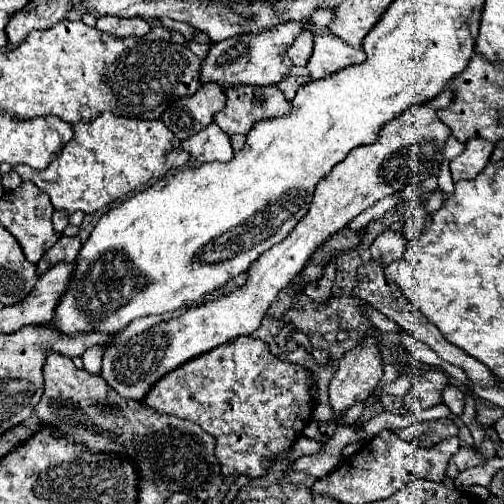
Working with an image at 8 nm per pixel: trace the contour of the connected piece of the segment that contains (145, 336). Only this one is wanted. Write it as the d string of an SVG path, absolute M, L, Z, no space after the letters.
M446 89L442 95L438 95L438 99L430 99L430 103L422 103L422 107L410 107L410 111L402 111L398 119L382 127L378 143L356 147L344 161L340 161L330 171L330 175L318 183L308 213L298 221L288 237L264 251L248 267L248 281L242 287L218 299L190 307L180 317L156 323L124 345L108 349L102 359L102 377L106 383L122 397L140 401L162 375L180 367L188 359L194 359L238 335L252 335L260 327L276 295L292 283L302 267L306 267L310 255L326 239L342 231L356 215L380 199L402 191L416 177L430 177L440 171L440 163L444 161L444 141L448 139L450 129L442 121L436 121L436 109L448 107L450 101L452 93Z

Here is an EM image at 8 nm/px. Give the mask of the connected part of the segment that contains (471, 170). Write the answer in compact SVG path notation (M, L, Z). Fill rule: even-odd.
M470 139L464 145L466 149L450 161L450 173L454 181L474 179L488 165L490 153L494 149L494 143L486 139Z

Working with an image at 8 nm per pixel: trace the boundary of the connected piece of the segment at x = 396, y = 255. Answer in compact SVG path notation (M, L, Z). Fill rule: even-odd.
M384 231L382 235L378 235L374 239L374 243L370 245L372 251L372 259L376 263L380 263L382 267L398 261L404 251L406 251L406 239L402 233L394 233L394 231Z

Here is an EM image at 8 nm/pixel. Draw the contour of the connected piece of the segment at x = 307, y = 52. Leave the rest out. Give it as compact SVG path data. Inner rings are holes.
M300 35L288 49L288 57L298 67L306 67L310 55L312 55L312 35Z

